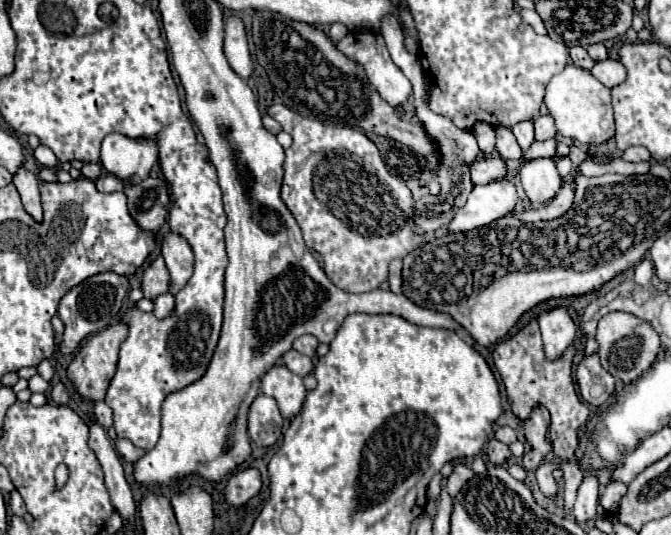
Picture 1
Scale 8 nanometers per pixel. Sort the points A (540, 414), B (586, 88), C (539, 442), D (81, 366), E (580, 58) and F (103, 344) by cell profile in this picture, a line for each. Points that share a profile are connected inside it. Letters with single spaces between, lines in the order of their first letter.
A C
B
D F
E

